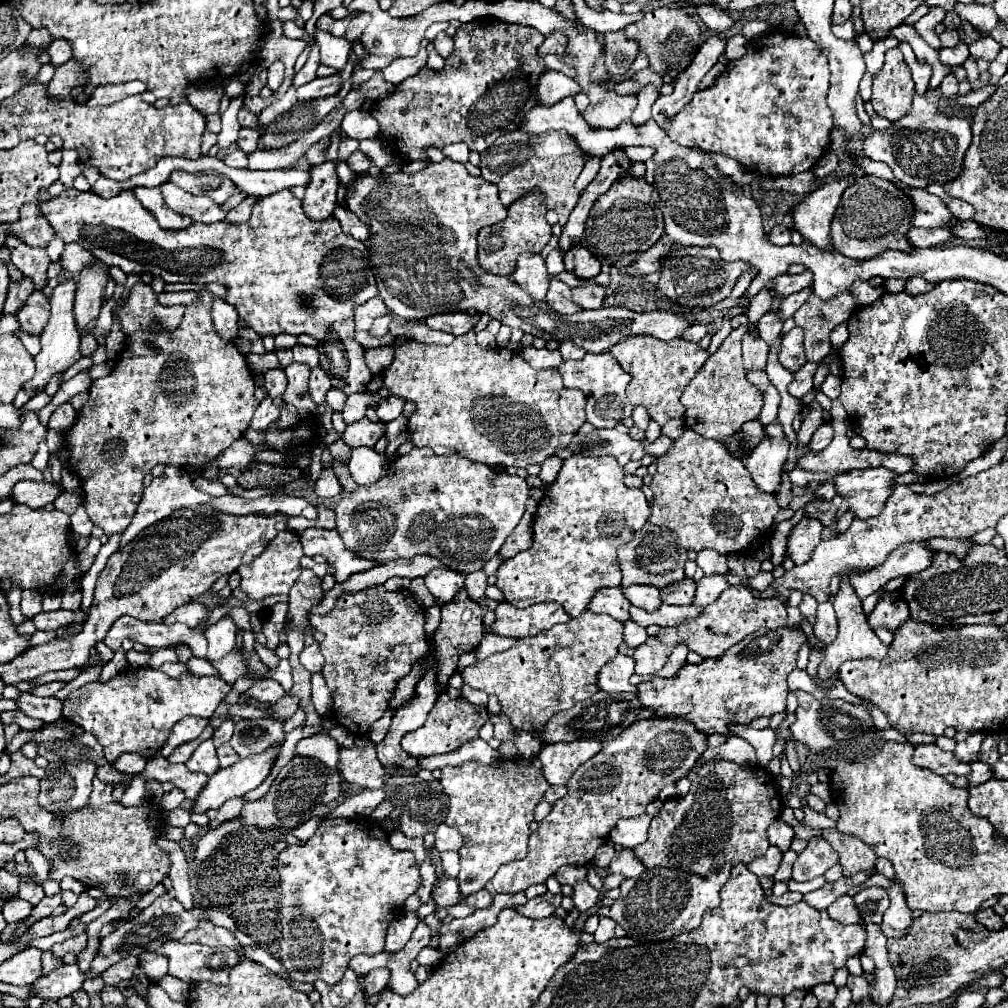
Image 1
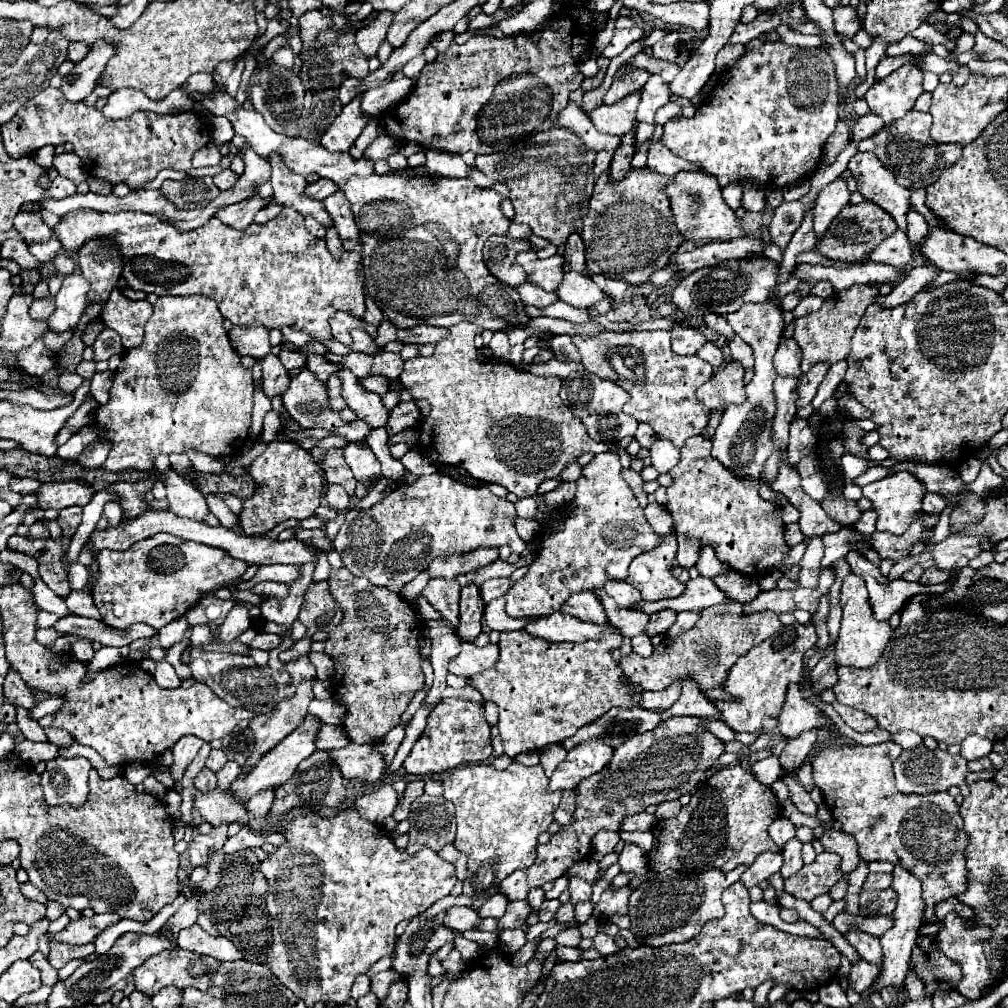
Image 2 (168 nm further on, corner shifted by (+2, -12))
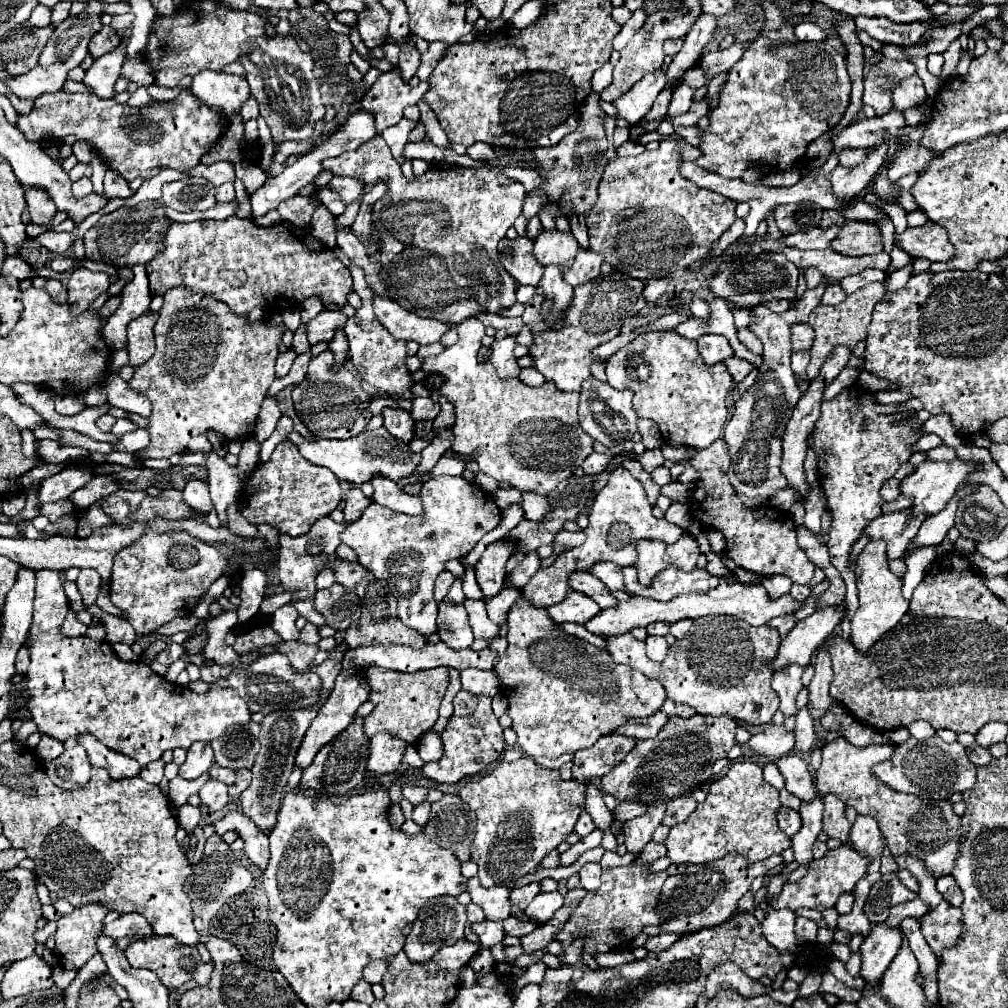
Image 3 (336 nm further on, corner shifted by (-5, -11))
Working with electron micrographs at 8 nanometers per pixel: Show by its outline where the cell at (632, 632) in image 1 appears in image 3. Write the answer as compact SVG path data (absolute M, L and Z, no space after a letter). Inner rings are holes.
M648 635L648 639L644 641L646 643L646 649L648 649L648 657L652 661L662 661L668 653L668 643L664 637L654 637L654 635Z

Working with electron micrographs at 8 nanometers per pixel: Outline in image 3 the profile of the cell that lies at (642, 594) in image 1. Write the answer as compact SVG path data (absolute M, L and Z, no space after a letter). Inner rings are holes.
M596 563L590 573L594 577L598 577L610 591L624 591L624 575L622 575L622 567L616 563Z

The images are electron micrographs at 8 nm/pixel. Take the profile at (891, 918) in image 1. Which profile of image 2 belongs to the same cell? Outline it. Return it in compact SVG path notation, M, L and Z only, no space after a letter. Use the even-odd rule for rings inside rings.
M895 866L891 888L899 894L899 902L897 902L897 908L893 912L895 926L881 936L881 946L883 946L883 972L881 972L881 976L871 986L875 992L881 992L883 988L889 988L889 986L891 988L903 988L903 980L905 980L905 974L907 974L907 968L909 968L909 962L911 962L911 950L915 946L919 928L923 926L925 902L921 898L921 880L915 878L911 872L905 872L905 868Z

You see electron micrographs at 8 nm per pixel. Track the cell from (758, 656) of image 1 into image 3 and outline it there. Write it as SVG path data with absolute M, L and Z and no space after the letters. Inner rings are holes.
M828 607L816 609L810 617L796 623L796 627L782 637L776 657L768 663L772 671L780 671L788 665L806 667L814 651L822 645L822 641L834 631L834 627L842 621L844 609Z

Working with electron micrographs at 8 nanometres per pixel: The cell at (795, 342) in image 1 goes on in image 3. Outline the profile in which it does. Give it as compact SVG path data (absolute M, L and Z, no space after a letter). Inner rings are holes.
M792 325L792 353L798 351L808 351L812 347L812 339L814 339L814 331L810 325Z

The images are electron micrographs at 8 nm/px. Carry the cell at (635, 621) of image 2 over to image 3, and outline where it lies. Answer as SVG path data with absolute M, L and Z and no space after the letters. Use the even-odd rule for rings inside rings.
M576 571L570 575L570 587L574 591L586 593L588 597L592 597L600 609L608 609L608 607L616 607L618 599L612 595L612 591L608 591L608 587L604 587L604 583L600 583L600 579L596 579L592 573L588 571Z

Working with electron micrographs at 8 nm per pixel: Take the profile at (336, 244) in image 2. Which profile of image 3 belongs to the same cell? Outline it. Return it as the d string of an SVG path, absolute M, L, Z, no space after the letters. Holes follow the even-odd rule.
M350 265L348 269L350 269L352 279L354 279L354 291L362 299L362 307L344 325L344 333L346 333L348 341L350 341L350 357L352 357L356 369L360 371L360 375L362 375L364 381L368 381L370 385L374 385L376 389L380 389L380 391L384 391L388 395L398 395L398 397L404 397L404 399L412 399L410 387L414 385L414 381L410 379L410 371L404 365L404 359L406 359L406 343L404 341L396 341L380 325L380 321L376 319L376 315L372 311L374 293L372 293L372 289L366 283L364 271L360 271L360 267L356 267L356 265Z

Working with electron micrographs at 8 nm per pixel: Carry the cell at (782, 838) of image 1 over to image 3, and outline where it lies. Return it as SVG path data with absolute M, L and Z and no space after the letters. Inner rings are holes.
M782 807L780 811L778 811L778 827L786 833L786 835L796 835L798 831L800 831L800 827L802 827L802 819L800 819L800 815L796 813L796 811L792 811L792 809L788 809L788 807Z

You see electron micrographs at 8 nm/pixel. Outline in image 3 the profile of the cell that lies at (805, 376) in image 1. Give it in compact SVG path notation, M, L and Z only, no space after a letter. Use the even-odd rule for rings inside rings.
M836 347L828 355L828 359L826 359L826 363L822 365L822 371L820 371L820 375L824 377L824 385L830 385L834 381L834 377L844 369L844 365L850 357L852 357L852 351L846 349L846 347Z

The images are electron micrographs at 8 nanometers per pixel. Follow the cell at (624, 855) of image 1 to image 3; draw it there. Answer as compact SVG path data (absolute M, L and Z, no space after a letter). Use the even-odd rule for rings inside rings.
M654 801L654 803L650 803L650 811L646 815L630 819L626 823L626 827L624 827L626 843L624 845L630 853L642 853L646 843L652 841L652 833L662 823L664 811L666 811L666 803Z

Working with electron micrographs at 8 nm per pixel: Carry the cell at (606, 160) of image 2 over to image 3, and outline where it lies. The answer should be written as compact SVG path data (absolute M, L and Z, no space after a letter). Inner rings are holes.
M616 121L616 131L614 131L614 147L618 149L624 141L628 141L630 137L630 125L626 125L624 121Z

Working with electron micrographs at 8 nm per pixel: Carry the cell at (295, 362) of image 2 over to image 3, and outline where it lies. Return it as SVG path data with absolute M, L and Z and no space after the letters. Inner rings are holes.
M288 349L286 353L280 353L280 355L278 355L278 359L276 359L276 377L284 377L284 375L290 371L296 355L298 355L298 353L292 351L292 349Z

